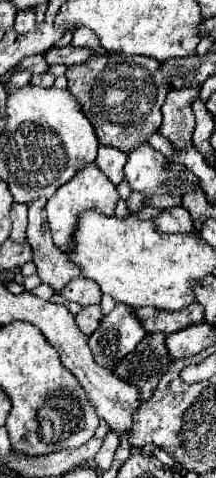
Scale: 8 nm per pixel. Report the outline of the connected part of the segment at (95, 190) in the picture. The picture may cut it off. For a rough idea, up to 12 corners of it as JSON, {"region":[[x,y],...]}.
{"region":[[97,164],[47,200],[55,244],[67,252],[83,210],[111,216],[117,188]]}

